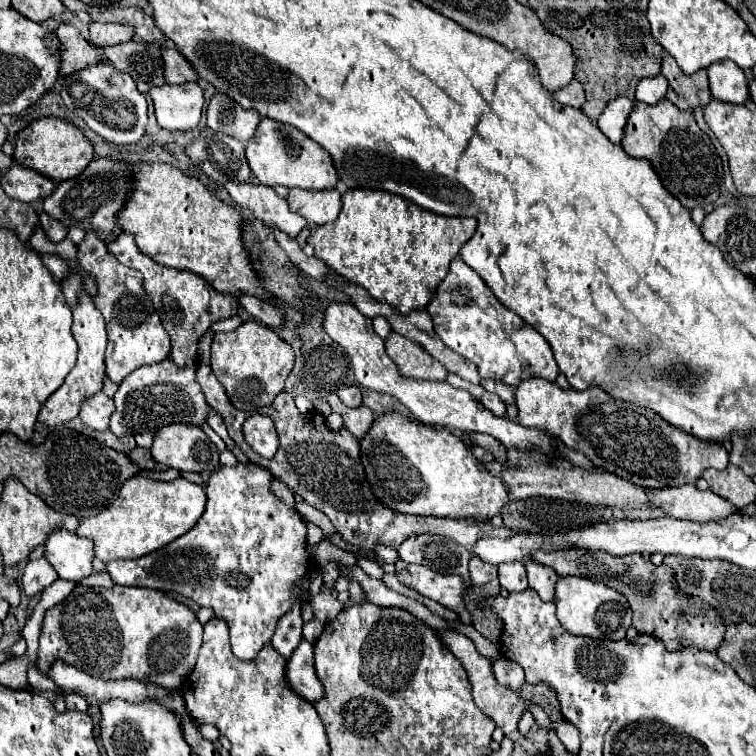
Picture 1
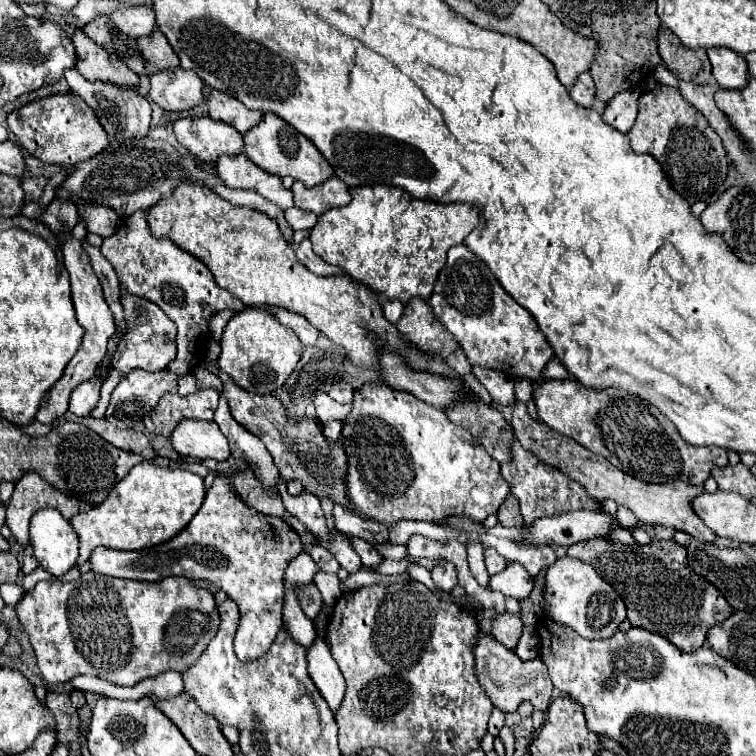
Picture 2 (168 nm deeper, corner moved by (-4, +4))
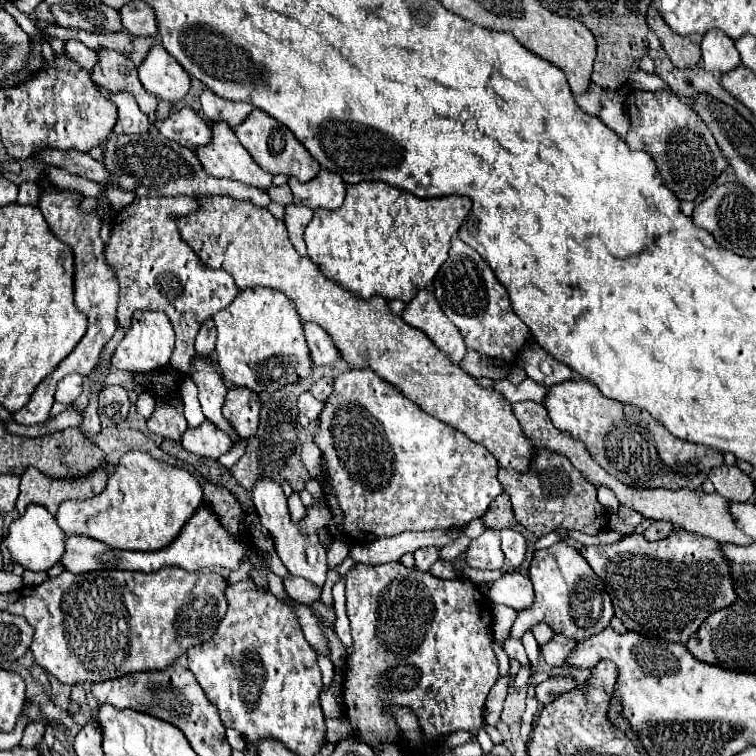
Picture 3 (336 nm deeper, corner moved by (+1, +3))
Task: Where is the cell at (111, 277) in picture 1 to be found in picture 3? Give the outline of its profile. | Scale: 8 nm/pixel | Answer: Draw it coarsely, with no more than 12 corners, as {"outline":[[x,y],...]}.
{"outline":[[136,311],[112,355],[122,371],[168,365],[174,329],[160,311]]}

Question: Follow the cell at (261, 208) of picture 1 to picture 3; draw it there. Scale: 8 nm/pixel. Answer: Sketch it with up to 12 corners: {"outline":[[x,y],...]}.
{"outline":[[226,123],[196,155],[208,175],[264,191],[272,175],[254,163]]}

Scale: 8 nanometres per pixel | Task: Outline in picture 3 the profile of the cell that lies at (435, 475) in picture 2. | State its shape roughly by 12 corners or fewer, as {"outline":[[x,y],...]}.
{"outline":[[372,369],[316,445],[354,541],[464,527],[498,463]]}

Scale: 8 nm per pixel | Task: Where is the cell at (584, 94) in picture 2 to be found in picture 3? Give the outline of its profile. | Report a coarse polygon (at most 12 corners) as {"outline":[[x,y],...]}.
{"outline":[[592,83],[576,97],[580,109],[598,115],[604,91]]}

